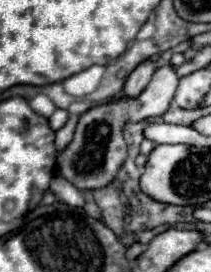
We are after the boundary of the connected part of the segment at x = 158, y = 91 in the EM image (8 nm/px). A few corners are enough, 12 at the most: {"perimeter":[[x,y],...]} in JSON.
{"perimeter":[[157,68],[137,98],[87,110],[59,174],[79,190],[107,186],[127,158],[121,128],[163,116],[179,76]]}

